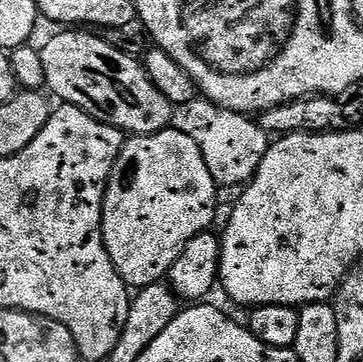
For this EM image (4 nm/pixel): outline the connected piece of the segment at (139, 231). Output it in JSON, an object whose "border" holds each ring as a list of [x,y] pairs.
{"border":[[[172,126],[150,136],[130,135],[113,164],[113,173],[105,185],[105,201],[101,207],[103,242],[121,281],[133,290],[162,283],[168,277],[171,266],[175,266],[175,258],[183,254],[187,242],[214,227],[217,192],[219,185],[211,178],[211,170],[207,170],[203,150],[195,146],[195,138]]]}

